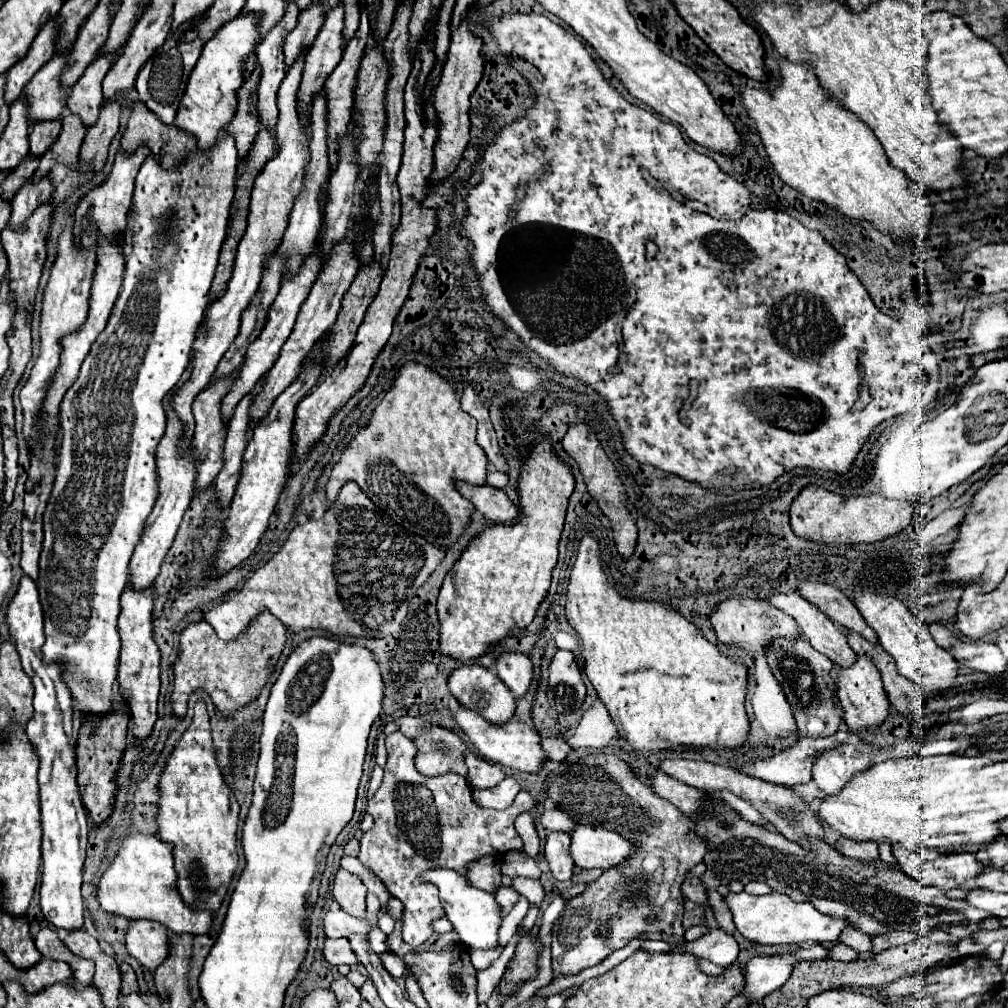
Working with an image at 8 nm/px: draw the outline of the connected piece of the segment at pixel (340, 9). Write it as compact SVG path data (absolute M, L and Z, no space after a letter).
M334 6L324 20L314 44L306 54L304 82L300 84L300 94L304 94L304 110L312 104L312 94L324 86L326 78L338 66L344 50L344 6Z

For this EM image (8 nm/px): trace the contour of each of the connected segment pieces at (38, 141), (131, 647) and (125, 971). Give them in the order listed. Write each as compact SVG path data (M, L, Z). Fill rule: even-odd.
M40 120L32 126L30 132L30 154L44 154L44 150L48 150L48 146L52 146L52 142L58 138L62 124L58 120Z
M128 584L120 598L120 618L118 618L118 632L122 638L122 650L120 650L120 668L118 668L118 680L122 698L130 704L134 728L132 734L136 740L142 740L150 736L152 726L156 722L156 702L158 702L158 690L160 690L160 648L154 642L154 630L152 630L152 594L154 586L148 586L146 590L134 590L132 584Z
M120 964L120 972L122 972L122 996L128 996L134 986L136 986L136 992L138 992L138 982L136 982L136 974L134 970L128 966L128 964Z

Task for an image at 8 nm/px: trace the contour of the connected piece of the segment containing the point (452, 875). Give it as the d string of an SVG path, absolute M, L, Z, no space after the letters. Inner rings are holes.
M436 868L422 874L424 882L432 882L440 888L440 902L446 918L452 922L454 930L460 934L462 944L470 948L494 948L498 944L498 928L502 920L502 908L496 904L494 896L486 890L472 888L456 870Z

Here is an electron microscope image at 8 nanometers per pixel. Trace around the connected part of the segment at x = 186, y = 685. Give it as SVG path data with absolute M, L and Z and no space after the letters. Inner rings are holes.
M270 610L258 614L238 638L228 642L220 640L214 628L206 620L188 624L180 634L180 656L174 664L174 690L172 690L174 714L186 716L188 696L196 688L206 690L212 702L224 714L252 702L260 694L268 676L272 674L274 664L284 648L284 642L286 642L286 626L276 616L272 616Z

